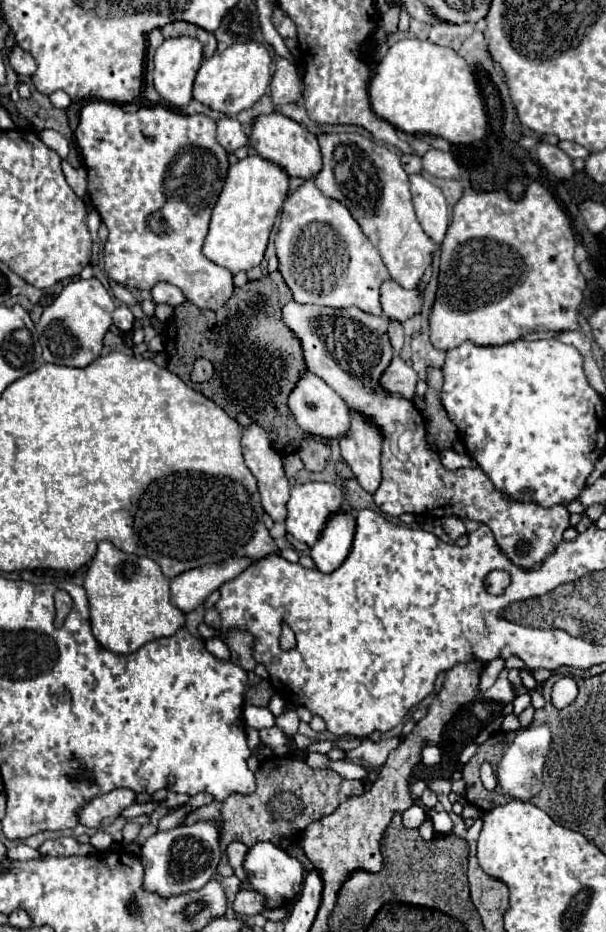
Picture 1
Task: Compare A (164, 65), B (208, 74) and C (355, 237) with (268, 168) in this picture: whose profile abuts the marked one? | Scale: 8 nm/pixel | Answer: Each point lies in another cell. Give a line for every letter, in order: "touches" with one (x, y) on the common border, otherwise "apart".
A: apart
B: apart
C: touches (283, 203)

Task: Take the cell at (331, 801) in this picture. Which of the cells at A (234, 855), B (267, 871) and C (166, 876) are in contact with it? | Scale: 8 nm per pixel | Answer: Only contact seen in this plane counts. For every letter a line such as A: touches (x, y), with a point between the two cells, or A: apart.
A: touches (227, 855)
B: touches (263, 841)
C: touches (219, 836)

